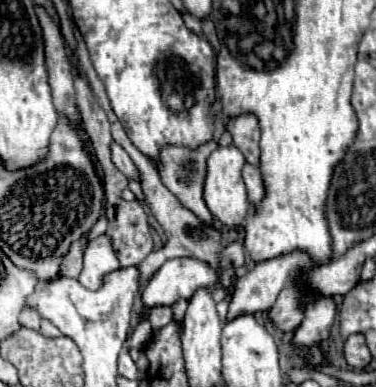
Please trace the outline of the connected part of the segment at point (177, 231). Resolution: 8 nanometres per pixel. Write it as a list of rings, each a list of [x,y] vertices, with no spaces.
[[[75,31],[75,37],[77,37],[77,41],[79,41],[79,45],[77,45],[79,63],[81,63],[83,73],[85,73],[87,81],[89,81],[89,85],[91,85],[97,101],[99,101],[99,107],[107,113],[107,117],[109,117],[109,121],[111,121],[113,141],[117,141],[117,143],[129,153],[129,157],[133,159],[133,163],[137,165],[137,169],[139,169],[139,173],[141,173],[141,187],[143,187],[143,193],[145,193],[145,205],[151,209],[151,213],[155,215],[155,219],[159,221],[159,225],[163,227],[163,231],[165,231],[165,235],[167,235],[167,245],[165,245],[163,249],[159,249],[159,251],[149,253],[149,255],[145,257],[145,261],[139,265],[139,269],[141,269],[141,283],[145,285],[145,283],[149,281],[149,277],[151,277],[165,261],[177,259],[177,257],[193,257],[193,259],[199,259],[199,261],[207,263],[211,269],[215,269],[217,275],[221,277],[221,275],[223,275],[223,269],[221,269],[221,253],[223,253],[223,249],[225,249],[223,233],[221,233],[215,225],[207,225],[205,221],[199,221],[199,217],[195,217],[195,213],[191,213],[187,207],[183,207],[181,201],[163,185],[157,167],[155,167],[145,155],[141,155],[141,153],[133,147],[133,143],[127,139],[121,123],[117,121],[117,117],[115,117],[115,113],[113,113],[113,109],[111,109],[111,105],[109,105],[109,99],[107,99],[107,95],[105,95],[105,87],[103,87],[103,83],[99,81],[99,77],[97,77],[97,73],[95,73],[95,69],[93,69],[93,63],[91,63],[89,55],[87,55],[87,49],[85,49],[85,43],[83,43],[81,35],[79,35],[79,31]]]

